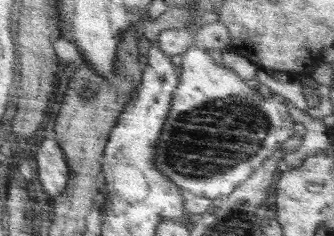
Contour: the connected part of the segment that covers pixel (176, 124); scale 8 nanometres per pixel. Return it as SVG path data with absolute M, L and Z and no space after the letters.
M190 46L181 53L181 58L181 83L176 87L172 108L161 129L154 165L187 197L207 197L219 202L293 136L294 120L289 116L286 100L278 95L269 96L269 100L261 98L257 89L245 84L232 68L215 62L206 48Z

